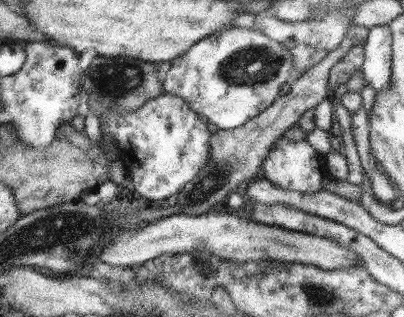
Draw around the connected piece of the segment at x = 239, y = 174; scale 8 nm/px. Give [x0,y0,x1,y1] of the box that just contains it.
[167,25,368,215]

